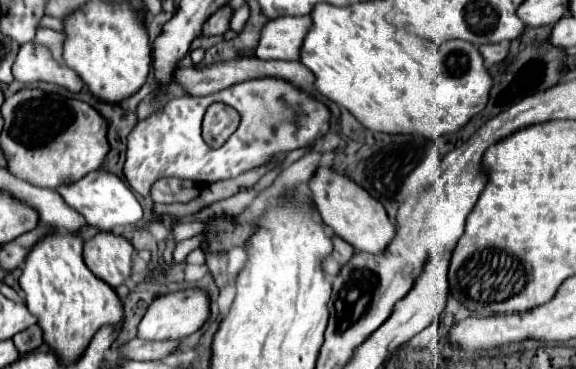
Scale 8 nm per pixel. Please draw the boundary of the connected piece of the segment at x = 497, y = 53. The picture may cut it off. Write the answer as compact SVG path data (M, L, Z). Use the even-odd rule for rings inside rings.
M504 41L504 43L498 43L498 45L482 45L480 53L482 53L486 65L490 67L490 65L496 65L498 61L504 61L508 49L510 49L510 45Z

